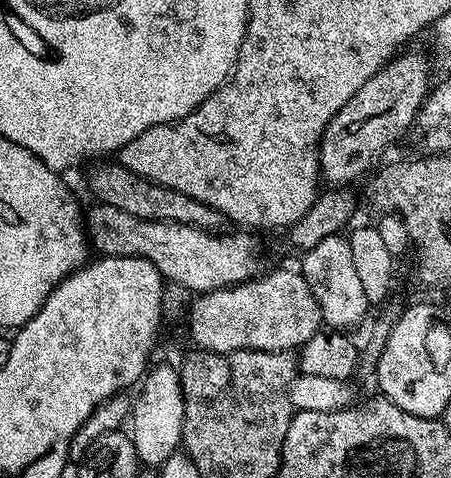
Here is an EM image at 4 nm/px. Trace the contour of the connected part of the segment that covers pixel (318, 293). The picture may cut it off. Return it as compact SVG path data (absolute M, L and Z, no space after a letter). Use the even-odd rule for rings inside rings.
M339 235L320 239L316 247L305 250L301 254L300 272L308 283L312 295L322 312L322 320L331 330L354 331L372 309L368 295L364 295L356 266L352 263L352 247L345 236Z

